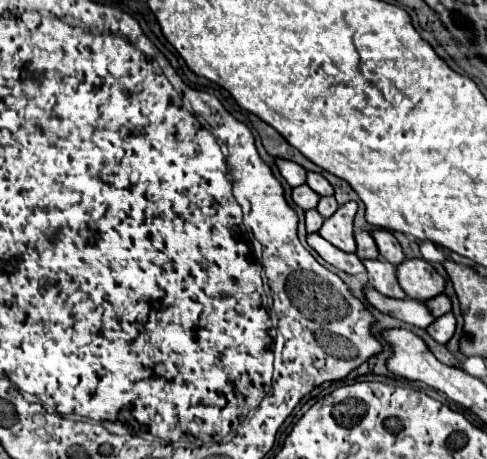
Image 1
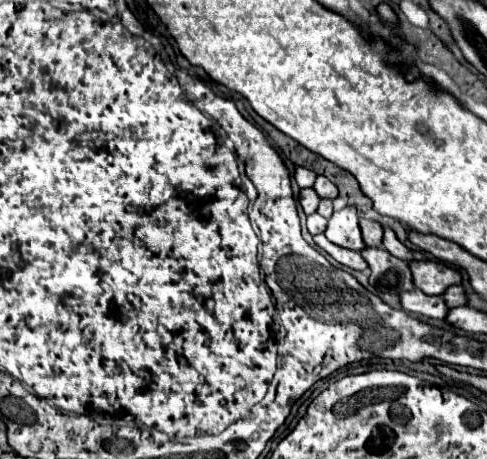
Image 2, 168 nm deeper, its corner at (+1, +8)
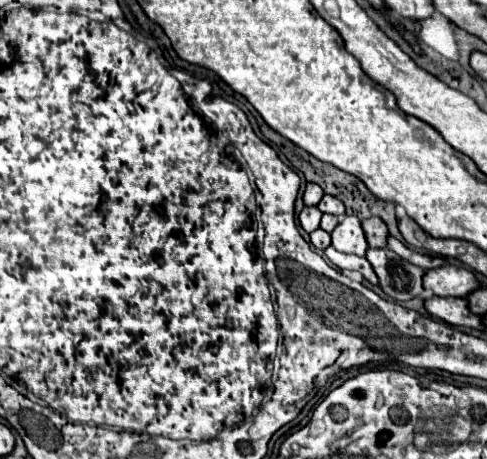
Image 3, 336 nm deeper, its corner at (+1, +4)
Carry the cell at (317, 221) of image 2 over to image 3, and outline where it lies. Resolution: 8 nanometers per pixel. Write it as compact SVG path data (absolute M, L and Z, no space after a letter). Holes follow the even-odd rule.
M318 228L318 230L314 230L314 232L310 234L310 242L312 242L318 250L324 250L326 246L330 246L330 234L328 234L326 230Z

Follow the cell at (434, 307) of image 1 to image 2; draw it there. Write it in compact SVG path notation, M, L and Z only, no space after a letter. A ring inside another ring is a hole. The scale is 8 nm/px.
M452 286L452 288L448 288L442 298L444 298L446 306L450 306L450 308L466 306L466 302L468 302L468 300L466 300L466 292L464 292L462 286Z

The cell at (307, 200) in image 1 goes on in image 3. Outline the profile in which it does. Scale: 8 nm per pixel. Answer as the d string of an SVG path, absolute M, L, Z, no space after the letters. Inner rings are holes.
M304 206L298 220L300 220L300 226L310 234L312 230L316 230L320 226L320 216L322 216L322 212L316 206Z

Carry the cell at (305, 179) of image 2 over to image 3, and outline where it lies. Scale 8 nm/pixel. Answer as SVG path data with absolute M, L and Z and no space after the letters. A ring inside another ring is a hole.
M312 182L306 184L306 190L304 190L304 204L306 206L316 206L322 196L324 196L324 192L318 184L312 184Z

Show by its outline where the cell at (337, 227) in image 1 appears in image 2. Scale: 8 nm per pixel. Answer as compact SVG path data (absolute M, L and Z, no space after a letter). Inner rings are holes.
M348 206L340 212L334 212L332 218L328 220L328 228L324 234L328 236L330 242L334 242L342 248L350 248L350 250L358 250L358 252L366 248L362 234L360 234L358 214L356 214L354 206Z

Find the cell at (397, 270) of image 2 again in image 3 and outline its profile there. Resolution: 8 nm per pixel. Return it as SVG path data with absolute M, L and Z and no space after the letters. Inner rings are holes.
M388 248L368 250L366 258L380 280L378 286L392 300L404 302L422 294L422 268L402 260Z

